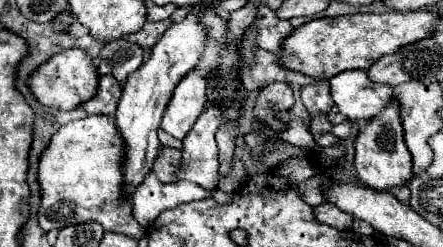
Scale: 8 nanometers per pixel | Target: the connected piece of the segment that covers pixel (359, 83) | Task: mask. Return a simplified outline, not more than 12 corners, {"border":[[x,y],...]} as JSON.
{"border":[[365,70],[329,78],[335,106],[349,120],[373,120],[393,96]]}

